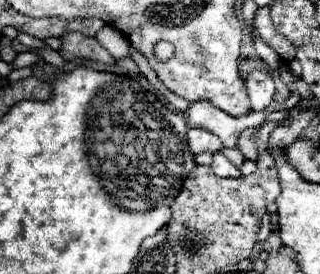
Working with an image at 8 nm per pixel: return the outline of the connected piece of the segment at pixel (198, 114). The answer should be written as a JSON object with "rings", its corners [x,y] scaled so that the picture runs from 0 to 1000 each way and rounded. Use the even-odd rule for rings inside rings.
{"rings":[[[853,369],[822,405],[778,405],[772,420],[728,427],[716,412],[678,405],[678,391],[666,391],[659,376],[597,376],[597,391],[578,412],[578,434],[591,464],[628,464],[628,471],[672,485],[691,507],[697,536],[722,544],[722,536],[741,536],[747,493],[766,471],[816,456],[834,434],[834,420],[866,398],[872,398],[872,376]]]}

